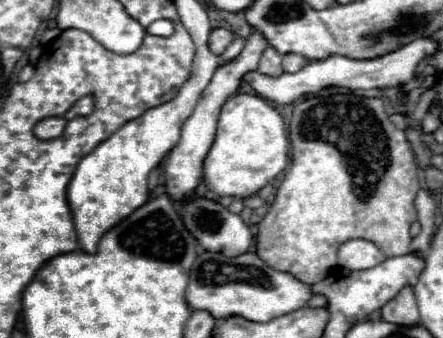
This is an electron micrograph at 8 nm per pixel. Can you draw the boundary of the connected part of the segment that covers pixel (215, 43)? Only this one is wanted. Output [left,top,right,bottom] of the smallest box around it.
[209,29,235,53]

